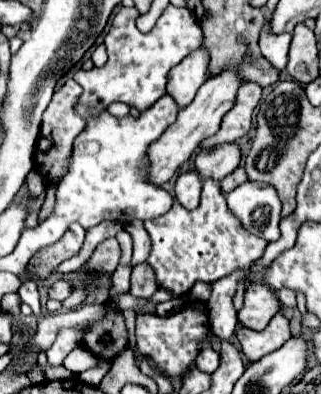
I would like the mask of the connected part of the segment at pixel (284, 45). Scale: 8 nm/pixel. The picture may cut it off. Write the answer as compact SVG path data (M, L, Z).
M265 21L263 29L261 29L261 37L259 37L259 47L261 47L263 57L279 71L285 71L285 67L287 67L289 43L291 43L289 33L285 33L285 35L269 35L269 27L267 27L267 21Z

